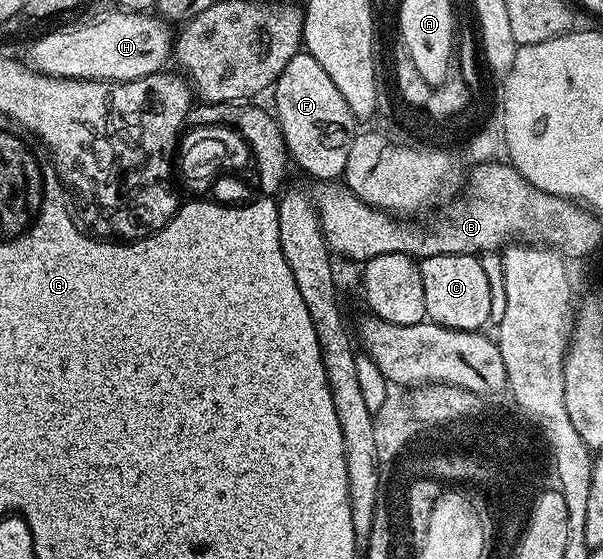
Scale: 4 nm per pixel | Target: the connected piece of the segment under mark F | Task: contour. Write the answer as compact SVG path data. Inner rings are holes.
M305 50L296 52L293 58L281 70L281 74L275 80L273 93L275 92L275 108L273 115L279 121L279 128L283 132L283 141L287 144L288 157L303 172L308 172L318 182L335 182L342 177L345 170L345 162L349 162L349 146L355 141L357 135L357 117L349 110L349 102L341 98L341 90L333 86L329 74L325 69Z

